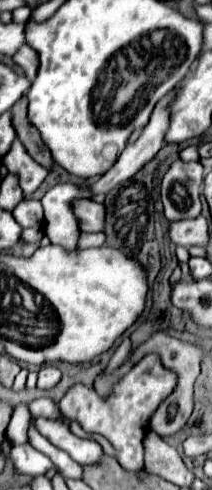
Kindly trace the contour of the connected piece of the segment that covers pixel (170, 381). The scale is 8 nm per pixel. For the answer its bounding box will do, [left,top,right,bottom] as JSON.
[59,353,177,471]

